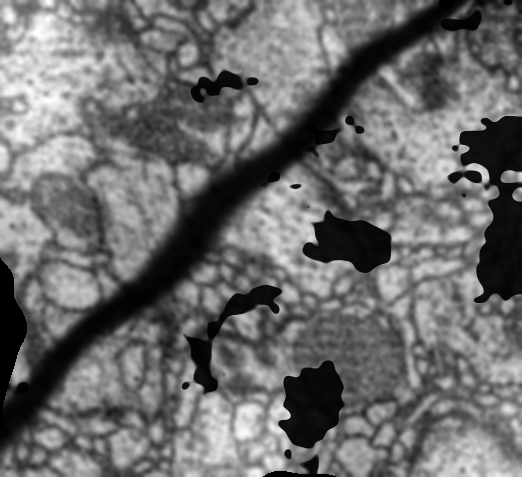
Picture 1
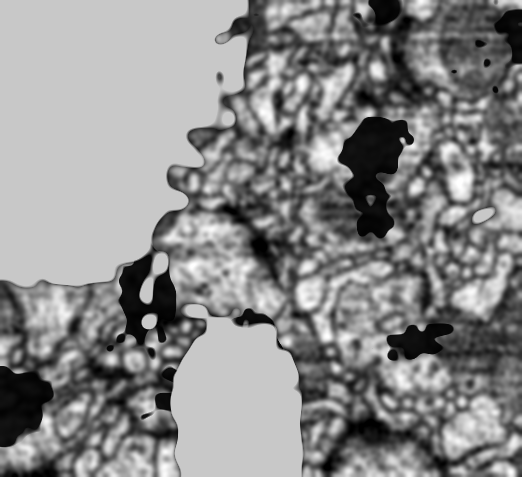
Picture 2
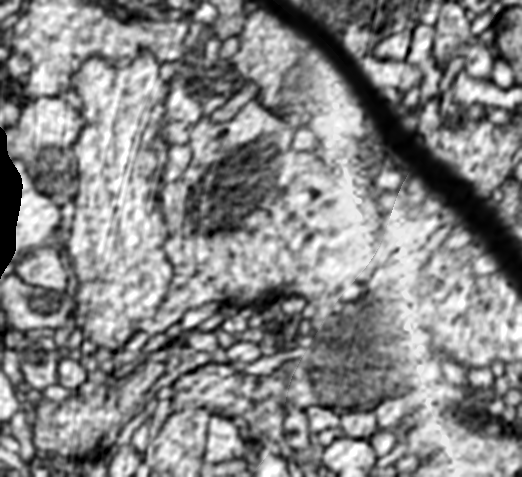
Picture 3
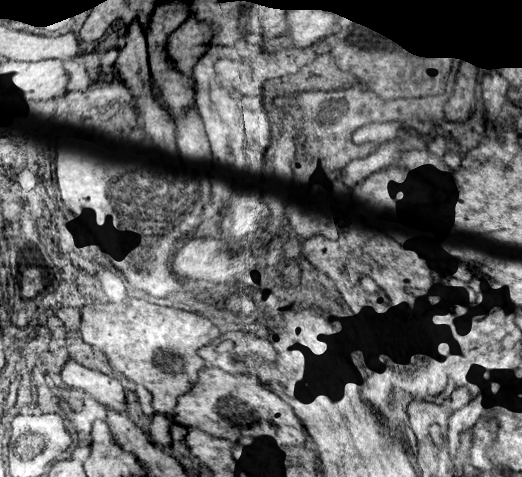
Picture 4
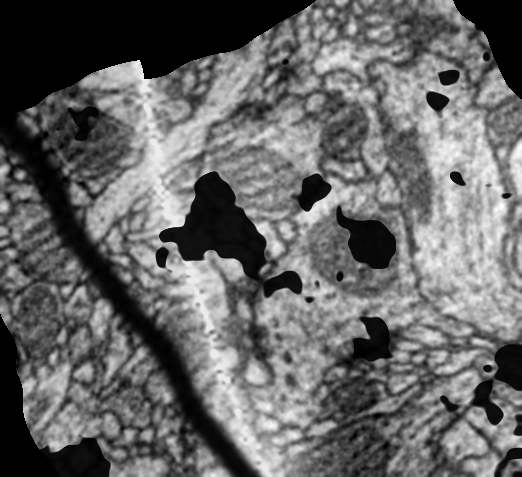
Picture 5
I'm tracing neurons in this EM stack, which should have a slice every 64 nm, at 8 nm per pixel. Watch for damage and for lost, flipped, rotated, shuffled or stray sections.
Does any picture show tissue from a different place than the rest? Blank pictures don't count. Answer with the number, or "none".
4

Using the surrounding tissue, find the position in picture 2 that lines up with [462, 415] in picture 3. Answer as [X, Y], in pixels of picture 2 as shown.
[380, 436]

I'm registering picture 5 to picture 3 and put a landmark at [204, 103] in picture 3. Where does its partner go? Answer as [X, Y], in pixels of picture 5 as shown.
[360, 145]

